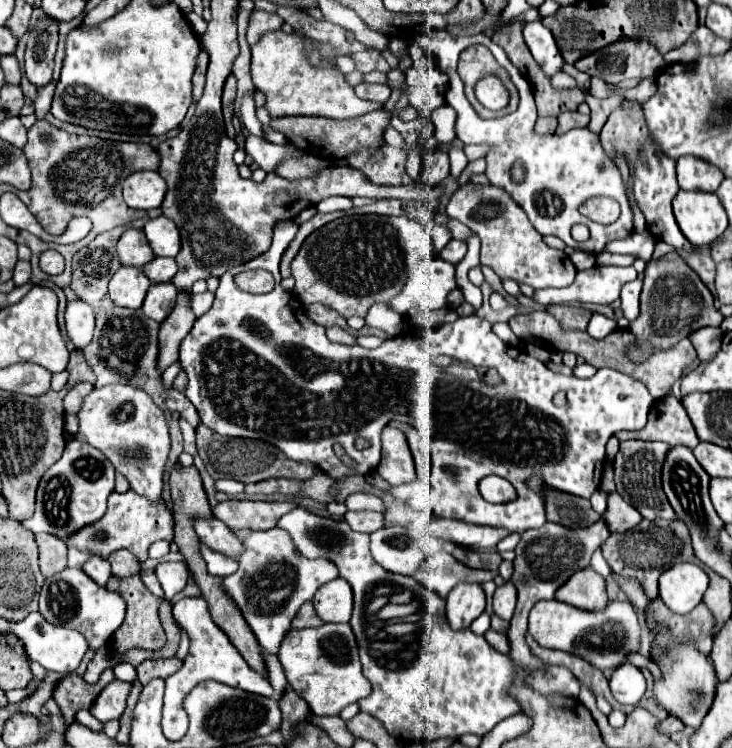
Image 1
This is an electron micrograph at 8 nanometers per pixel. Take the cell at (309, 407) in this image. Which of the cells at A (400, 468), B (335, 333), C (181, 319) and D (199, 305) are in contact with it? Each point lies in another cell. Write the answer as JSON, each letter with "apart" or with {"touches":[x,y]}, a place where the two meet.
{"A":{"touches":[380,444]},"B":{"touches":[336,342]},"C":{"touches":[184,338]},"D":{"touches":[208,309]}}

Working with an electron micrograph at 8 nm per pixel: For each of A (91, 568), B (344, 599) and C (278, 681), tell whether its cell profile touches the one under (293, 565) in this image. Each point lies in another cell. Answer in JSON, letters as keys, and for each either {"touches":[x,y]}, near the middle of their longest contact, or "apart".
{"A":"apart","B":{"touches":[323,584]},"C":{"touches":[268,651]}}

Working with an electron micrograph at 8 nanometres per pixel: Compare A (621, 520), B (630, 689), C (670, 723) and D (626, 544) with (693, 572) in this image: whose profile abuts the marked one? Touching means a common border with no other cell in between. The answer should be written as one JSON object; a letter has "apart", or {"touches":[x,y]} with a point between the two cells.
{"A":"apart","B":"apart","C":"apart","D":{"touches":[672,566]}}

